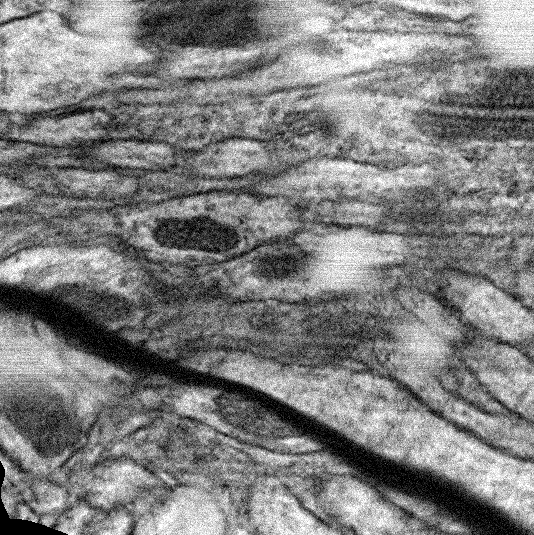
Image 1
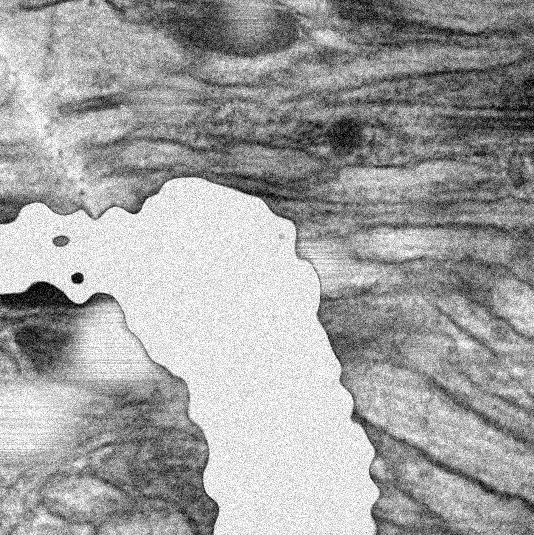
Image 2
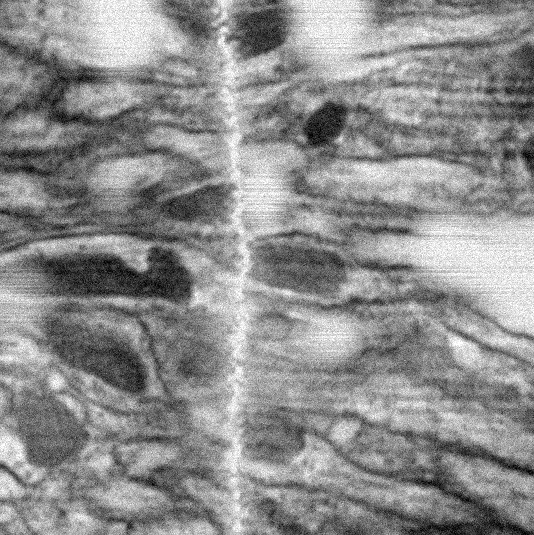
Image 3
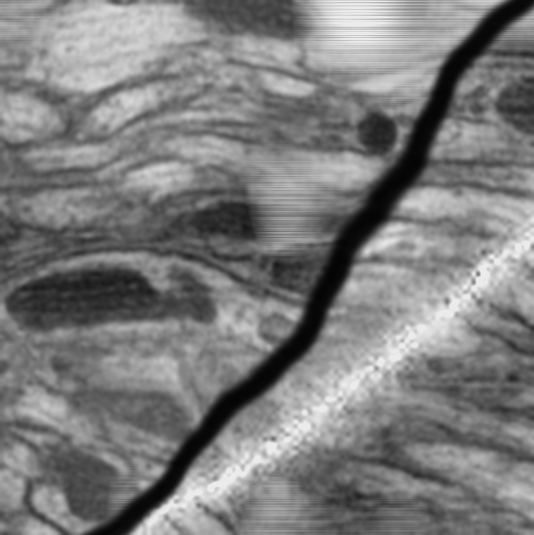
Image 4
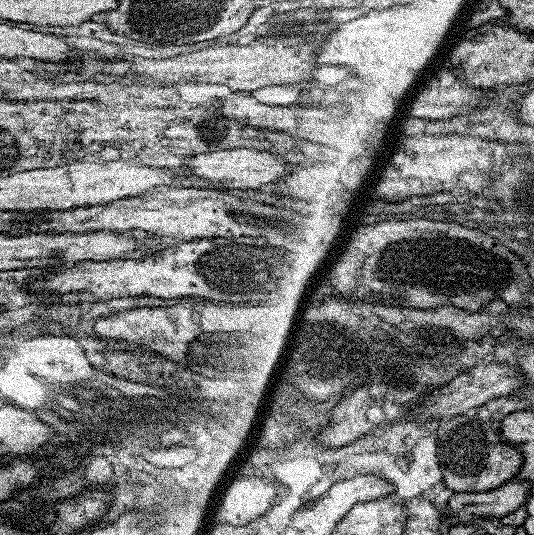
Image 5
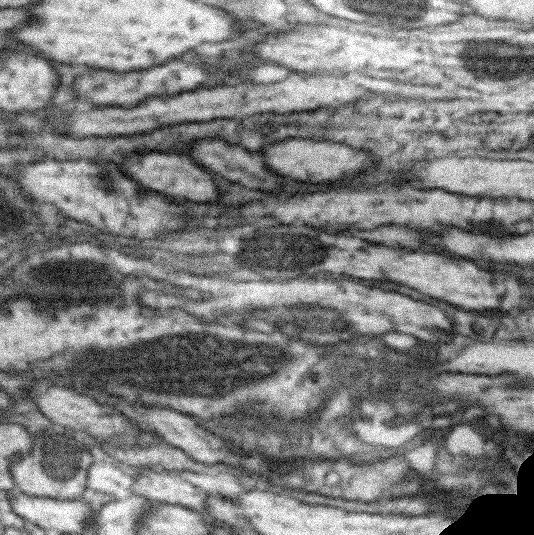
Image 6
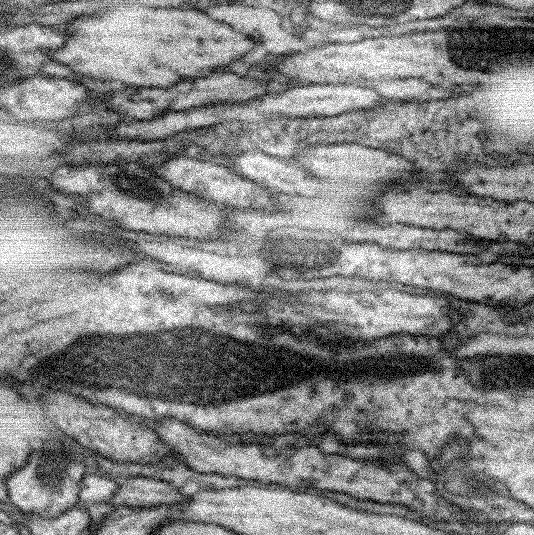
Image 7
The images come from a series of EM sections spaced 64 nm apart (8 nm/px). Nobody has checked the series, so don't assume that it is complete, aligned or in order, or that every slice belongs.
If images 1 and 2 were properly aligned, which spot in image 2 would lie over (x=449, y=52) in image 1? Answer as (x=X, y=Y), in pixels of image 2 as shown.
(x=465, y=63)

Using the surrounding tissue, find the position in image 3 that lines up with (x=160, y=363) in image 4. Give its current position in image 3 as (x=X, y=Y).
(x=126, y=329)

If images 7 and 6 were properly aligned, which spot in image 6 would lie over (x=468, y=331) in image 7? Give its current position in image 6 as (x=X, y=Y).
(x=477, y=344)

